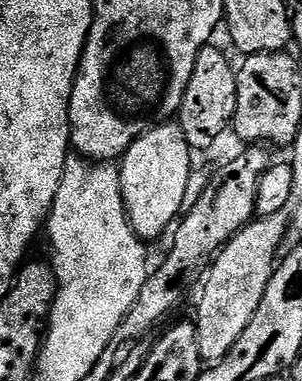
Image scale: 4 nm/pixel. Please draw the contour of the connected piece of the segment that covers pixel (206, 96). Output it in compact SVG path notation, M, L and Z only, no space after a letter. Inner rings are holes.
M205 46L201 53L197 53L197 61L193 65L189 85L185 85L185 97L181 97L177 116L181 133L185 133L185 141L195 153L209 150L229 131L237 113L237 67L227 60L221 48L215 46Z

